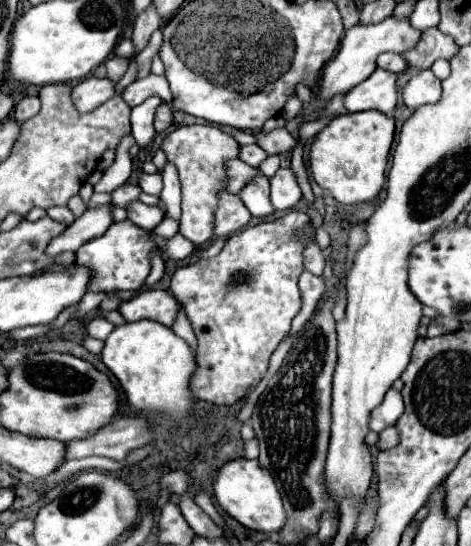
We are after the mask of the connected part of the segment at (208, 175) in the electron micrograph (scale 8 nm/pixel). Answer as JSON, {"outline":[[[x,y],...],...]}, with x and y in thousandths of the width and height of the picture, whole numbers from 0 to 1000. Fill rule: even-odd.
{"outline":[[[382,231],[369,242],[361,242],[348,260],[344,275],[352,282],[352,293],[374,304],[382,319],[386,337],[386,399],[382,399],[382,429],[395,432],[416,451],[437,447],[454,436],[454,396],[463,381],[463,359],[480,352],[476,330],[480,308],[476,293],[505,289],[510,264],[497,256],[497,249],[471,242],[459,231]]]}

